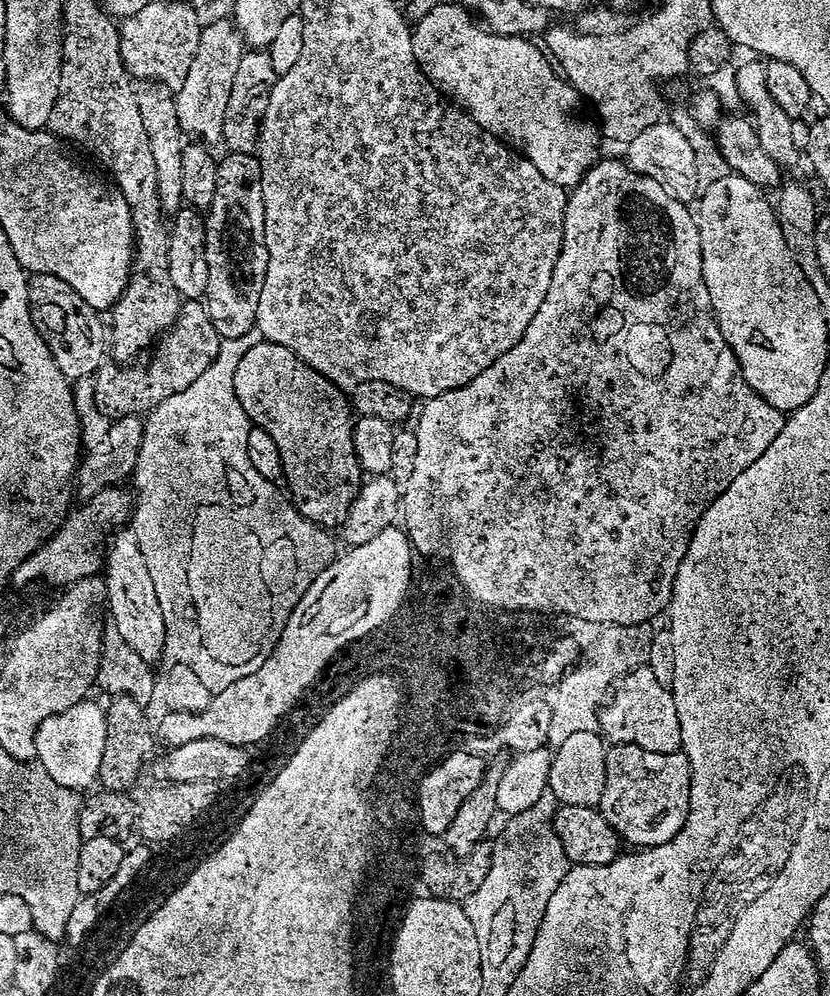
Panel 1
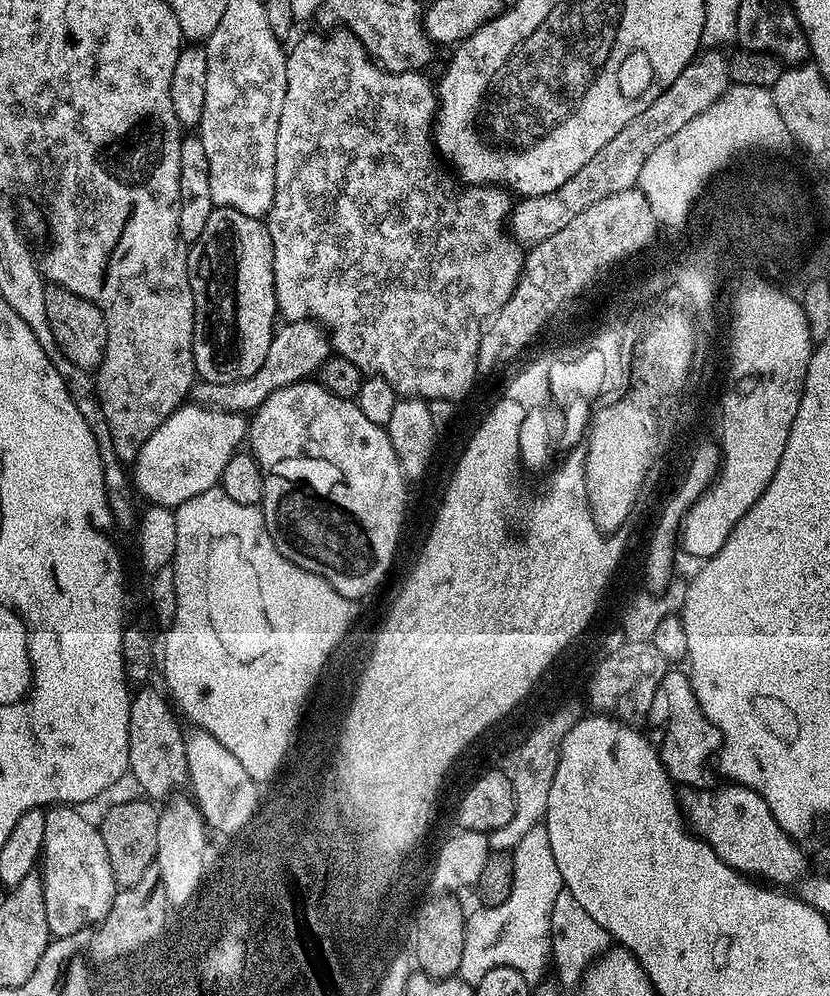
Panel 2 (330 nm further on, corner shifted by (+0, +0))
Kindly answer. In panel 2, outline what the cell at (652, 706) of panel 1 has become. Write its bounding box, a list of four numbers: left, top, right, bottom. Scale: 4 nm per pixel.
[659,670,722,790]

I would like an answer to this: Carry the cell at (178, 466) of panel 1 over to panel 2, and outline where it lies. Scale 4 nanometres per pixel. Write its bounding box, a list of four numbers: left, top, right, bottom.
[162,486,348,776]

